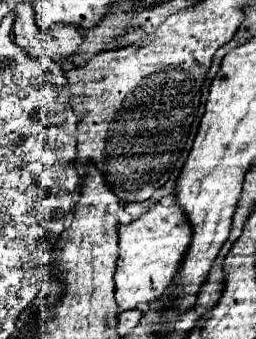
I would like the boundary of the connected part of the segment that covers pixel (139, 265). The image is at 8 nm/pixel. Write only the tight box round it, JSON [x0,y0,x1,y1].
[116,204,192,310]

